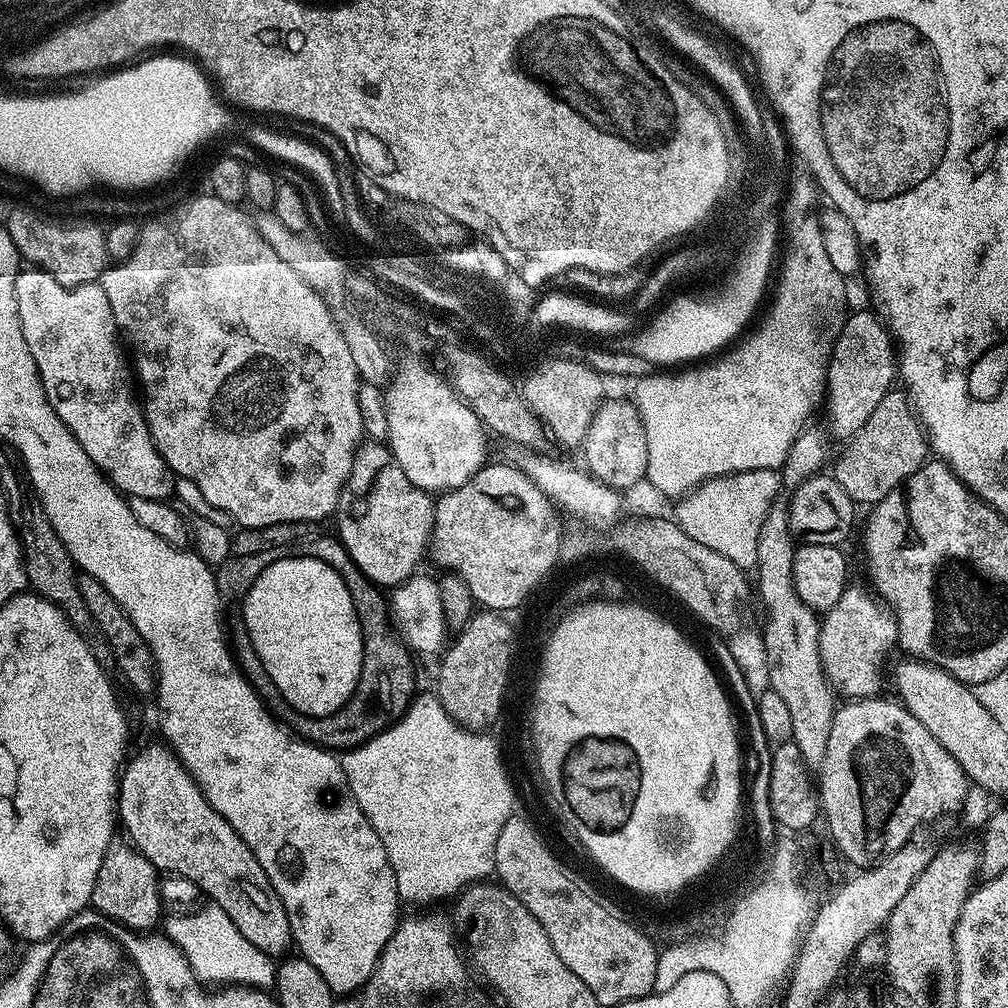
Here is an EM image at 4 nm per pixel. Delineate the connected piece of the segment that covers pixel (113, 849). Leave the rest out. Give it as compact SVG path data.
M113 838L102 866L98 866L98 878L90 901L91 907L119 924L133 930L152 930L161 923L162 901L160 898L158 869L127 839Z

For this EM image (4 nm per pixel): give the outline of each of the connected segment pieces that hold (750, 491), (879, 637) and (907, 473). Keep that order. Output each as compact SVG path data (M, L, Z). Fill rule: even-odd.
M770 468L762 470L731 472L713 476L690 490L678 503L674 518L684 533L710 550L730 558L738 567L753 569L758 556L758 538L762 523L777 501L781 475Z
M845 588L842 598L834 602L829 612L823 613L820 621L820 661L824 667L824 674L839 695L841 692L842 695L848 696L844 698L876 698L881 695L880 687L884 684L884 659L887 658L888 651L892 647L895 649L897 644L895 616L887 607L877 603L866 588Z
M897 390L886 393L865 425L843 447L836 460L834 475L838 486L842 486L842 490L846 490L846 494L860 506L876 504L886 494L897 491L930 456L930 445L920 421L907 395Z

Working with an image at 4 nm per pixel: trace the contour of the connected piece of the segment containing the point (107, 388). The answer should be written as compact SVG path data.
M24 270L16 278L16 301L22 338L26 338L30 354L34 354L46 398L50 406L54 406L58 418L62 418L62 422L74 434L82 450L86 450L86 454L100 467L100 471L125 497L168 500L171 497L174 474L158 454L152 441L148 421L144 419L144 410L134 387L134 372L129 361L128 364L124 361L116 319L110 310L110 298L106 298L104 289L99 283L67 288L48 272Z

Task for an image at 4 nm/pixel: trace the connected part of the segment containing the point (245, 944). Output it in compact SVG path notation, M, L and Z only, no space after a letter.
M211 902L205 905L205 908L197 907L191 914L169 915L162 924L163 935L183 952L196 979L201 982L224 980L220 982L230 986L271 989L276 983L277 970L273 957L258 950L258 946L253 946L247 938L242 938L242 930L230 922L230 914L226 914L226 910Z

